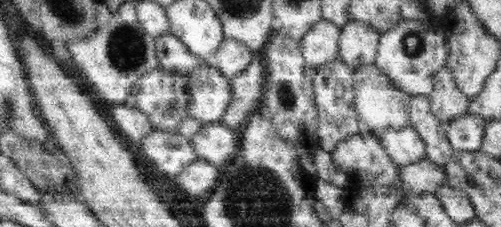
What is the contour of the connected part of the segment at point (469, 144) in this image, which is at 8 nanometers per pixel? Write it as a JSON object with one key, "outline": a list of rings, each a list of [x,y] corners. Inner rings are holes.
{"outline":[[[467,113],[447,123],[445,136],[454,151],[474,151],[481,146],[485,121]]]}

